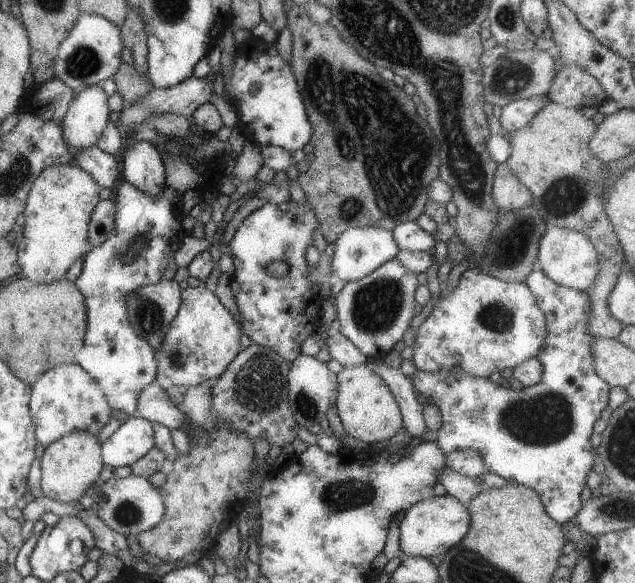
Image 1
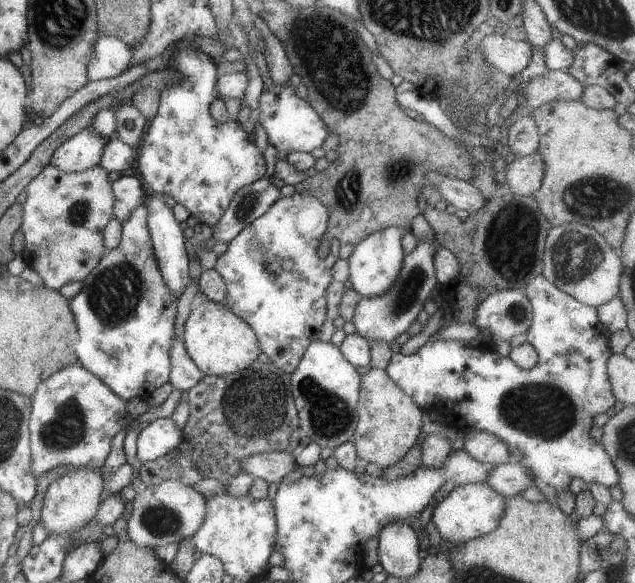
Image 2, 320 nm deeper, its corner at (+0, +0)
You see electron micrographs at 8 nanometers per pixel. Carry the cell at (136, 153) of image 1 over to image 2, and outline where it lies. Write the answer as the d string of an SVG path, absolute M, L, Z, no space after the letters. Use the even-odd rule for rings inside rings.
M146 194L143 205L145 205L148 212L146 221L149 236L163 282L170 290L170 293L178 299L185 288L185 284L190 279L189 270L187 269L188 260L187 252L185 251L185 238L183 237L182 229L179 228L179 223L175 221L171 208L165 204L161 195Z

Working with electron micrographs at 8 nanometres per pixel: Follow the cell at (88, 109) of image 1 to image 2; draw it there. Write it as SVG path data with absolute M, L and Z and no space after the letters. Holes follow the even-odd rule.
M89 126L64 140L50 156L49 165L66 173L76 173L98 164L108 139L97 135Z

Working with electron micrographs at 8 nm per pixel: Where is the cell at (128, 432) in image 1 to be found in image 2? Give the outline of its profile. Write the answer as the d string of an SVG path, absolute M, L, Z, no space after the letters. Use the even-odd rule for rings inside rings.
M161 417L147 423L137 435L135 459L152 461L175 450L181 442L182 430L171 417Z

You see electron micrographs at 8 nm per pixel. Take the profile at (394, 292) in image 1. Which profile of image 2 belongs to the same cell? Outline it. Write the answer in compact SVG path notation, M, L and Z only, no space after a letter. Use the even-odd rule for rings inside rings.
M432 238L417 239L417 244L408 252L404 253L401 268L393 284L379 296L361 297L356 302L352 323L355 327L355 333L368 342L382 340L391 344L394 338L406 332L411 321L416 319L429 292L437 286L435 269L433 264L433 255L440 247L438 242Z

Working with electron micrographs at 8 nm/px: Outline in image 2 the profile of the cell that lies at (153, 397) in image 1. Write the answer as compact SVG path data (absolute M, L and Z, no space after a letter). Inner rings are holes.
M273 451L251 455L240 461L242 472L252 474L254 478L278 483L283 476L294 470L294 457L285 451Z

